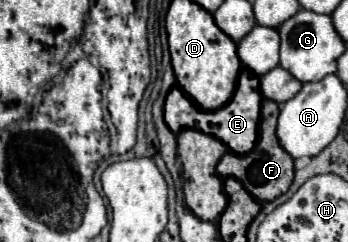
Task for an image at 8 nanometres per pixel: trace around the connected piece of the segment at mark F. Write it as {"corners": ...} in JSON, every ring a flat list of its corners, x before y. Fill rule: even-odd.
{"corners":[[274,100,262,102,262,122,260,122,260,138,252,152,246,156,234,156,234,152,226,152,222,160,218,162,218,174,222,178,236,178,244,184,244,188,260,202,270,202,276,196,284,194,294,178,294,160,280,148,280,142,276,140,276,120,280,114,280,106]]}

